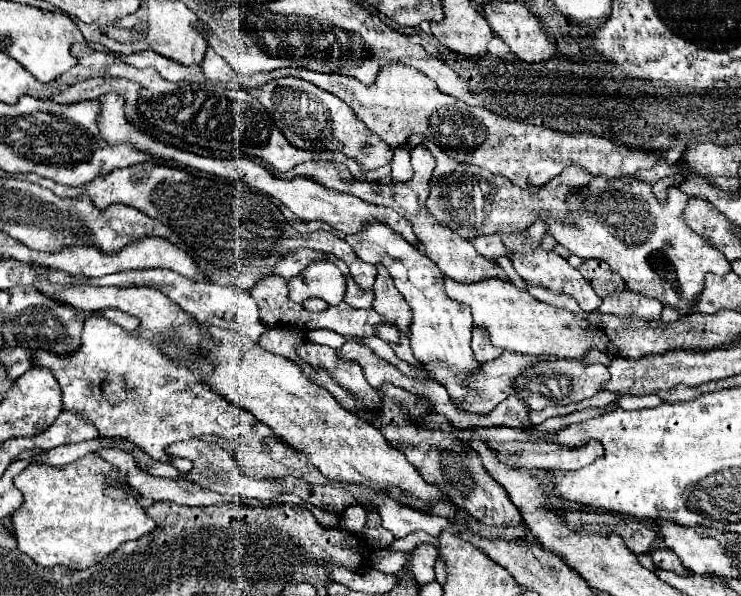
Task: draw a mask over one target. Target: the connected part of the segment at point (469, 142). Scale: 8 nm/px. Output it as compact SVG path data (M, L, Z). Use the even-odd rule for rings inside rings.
M209 46L201 66L209 80L239 82L241 86L247 86L247 88L263 84L263 78L275 80L283 76L297 76L297 78L309 80L317 84L319 88L325 88L333 92L335 96L339 96L341 100L345 100L355 110L357 118L371 132L379 134L383 142L391 144L391 150L395 150L397 144L405 144L409 136L421 134L433 140L449 158L457 162L469 162L469 164L481 166L495 176L505 176L519 188L525 188L529 178L533 180L533 184L545 186L549 180L559 176L569 166L581 166L589 174L607 176L609 180L635 182L639 180L641 170L649 170L651 166L657 164L657 158L651 152L641 152L641 150L635 152L635 150L617 146L611 140L605 140L601 136L561 134L549 128L499 118L485 108L467 106L459 102L457 98L439 92L433 80L429 80L425 74L405 64L383 66L373 84L363 84L351 76L325 74L325 72L315 72L307 68L279 68L279 70L267 72L261 78L259 76L245 78L237 74L227 64L227 60L215 54L215 50Z

